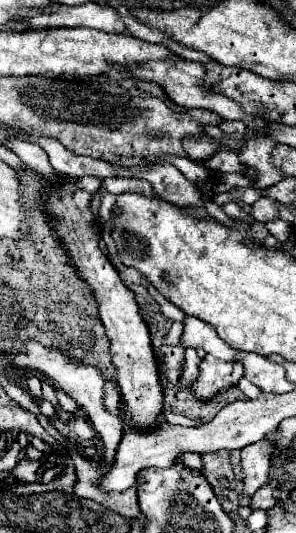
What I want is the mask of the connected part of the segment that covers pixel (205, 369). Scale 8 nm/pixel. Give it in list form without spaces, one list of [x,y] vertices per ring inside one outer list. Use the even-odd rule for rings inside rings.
[[[206,355],[198,367],[200,375],[192,383],[192,389],[202,399],[212,397],[218,389],[236,385],[238,379],[244,375],[244,365],[240,365],[240,361],[220,361],[212,355]]]

